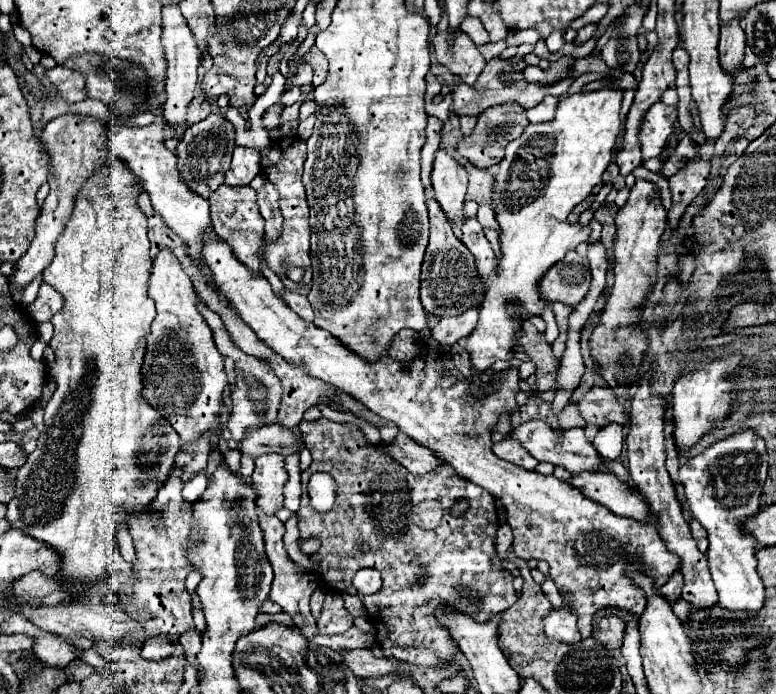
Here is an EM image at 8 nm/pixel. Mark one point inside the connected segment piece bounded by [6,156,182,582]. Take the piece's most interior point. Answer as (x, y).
(103, 450)

